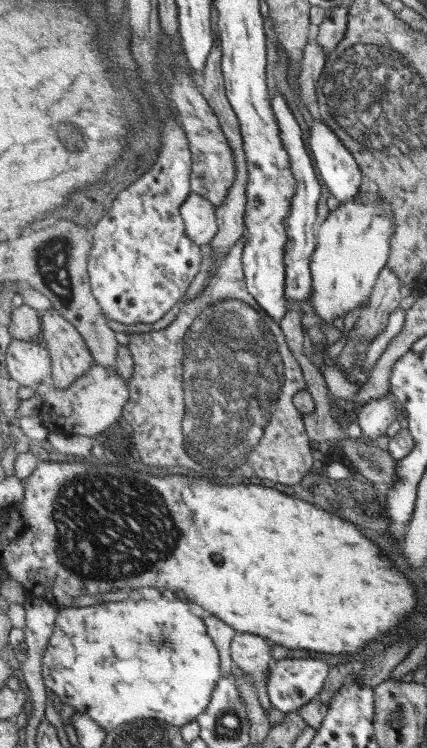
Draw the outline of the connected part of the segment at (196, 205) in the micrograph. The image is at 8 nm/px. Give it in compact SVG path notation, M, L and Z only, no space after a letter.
M195 192L180 207L186 232L197 244L210 244L220 231L216 208L215 204Z

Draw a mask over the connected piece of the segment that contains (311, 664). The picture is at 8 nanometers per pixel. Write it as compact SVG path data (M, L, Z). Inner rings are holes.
M313 658L275 661L271 668L268 696L273 707L293 713L316 699L327 680L329 666Z

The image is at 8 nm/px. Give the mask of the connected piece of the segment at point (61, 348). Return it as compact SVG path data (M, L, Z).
M57 309L45 310L40 320L40 339L47 345L53 357L51 376L49 377L50 383L55 386L55 389L69 388L96 364L96 358L93 356L92 349L89 348L87 340L80 333L80 329L69 319L65 318Z

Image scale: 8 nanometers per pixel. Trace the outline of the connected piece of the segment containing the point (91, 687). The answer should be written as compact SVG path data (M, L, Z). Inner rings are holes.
M164 592L153 600L127 598L84 608L61 609L42 661L45 686L63 704L92 716L107 732L138 718L161 719L177 727L192 723L208 711L223 676L219 648L209 636L201 615L191 612L191 602L179 598L171 600Z

